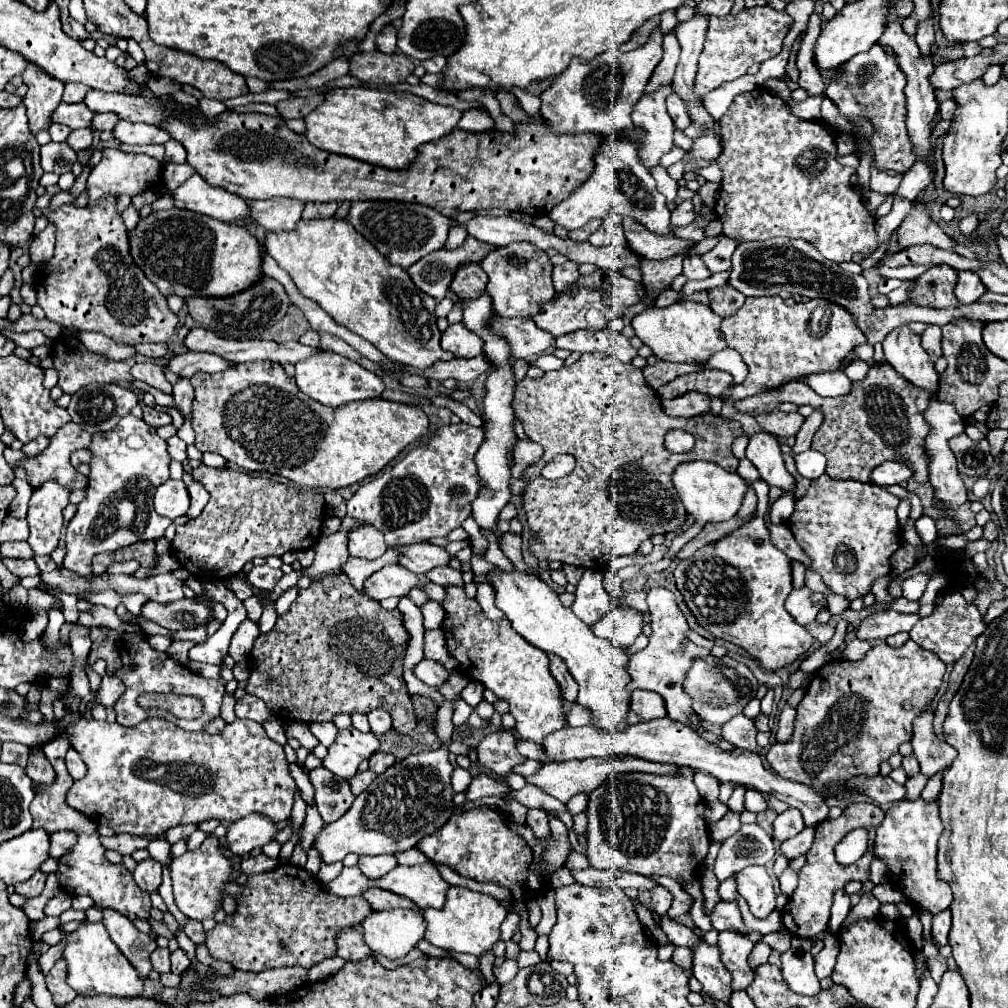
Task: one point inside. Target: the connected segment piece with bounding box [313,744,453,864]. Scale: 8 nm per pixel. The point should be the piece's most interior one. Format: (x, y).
(412, 799)

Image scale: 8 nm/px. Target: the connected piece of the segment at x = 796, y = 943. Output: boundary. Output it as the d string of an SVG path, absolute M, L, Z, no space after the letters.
M793 938L791 948L781 954L781 970L789 988L803 996L815 996L821 992L819 978L813 970L815 962L811 956L809 938Z

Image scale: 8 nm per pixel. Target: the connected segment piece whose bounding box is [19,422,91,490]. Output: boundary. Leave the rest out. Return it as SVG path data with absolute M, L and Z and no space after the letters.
M67 422L65 426L61 426L55 436L51 438L51 444L43 450L43 454L37 454L37 456L27 456L25 460L19 462L19 466L27 472L27 482L33 490L37 490L43 482L47 480L53 480L61 486L65 486L67 490L77 490L77 488L87 488L88 477L79 473L69 462L69 454L73 450L79 450L79 448L87 448L89 446L89 438L91 434L81 430L81 426L77 426L75 422Z

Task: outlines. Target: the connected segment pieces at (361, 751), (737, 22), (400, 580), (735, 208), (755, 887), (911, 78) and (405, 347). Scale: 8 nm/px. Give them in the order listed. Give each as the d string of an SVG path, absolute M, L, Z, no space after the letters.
M345 728L337 732L335 742L327 748L327 756L321 760L323 768L333 772L335 776L341 776L345 780L353 778L357 772L357 766L363 760L369 760L373 752L377 752L379 740L367 732L359 732L355 728Z
M769 4L743 8L737 16L711 16L709 32L705 38L705 48L699 58L699 70L695 78L695 90L699 98L707 92L719 88L727 80L735 80L735 76L743 76L751 64L761 64L773 56L777 56L783 48L783 38L793 26L793 18L787 12L777 12Z
M385 566L371 574L363 586L363 592L373 600L383 600L389 596L405 596L411 588L419 586L419 578L403 570L403 566Z
M757 88L757 90L751 90L747 94L739 94L735 98L735 102L731 104L729 112L719 120L721 124L721 142L723 142L723 152L721 156L717 158L717 164L723 172L723 178L721 178L721 190L719 190L719 198L715 202L715 214L717 218L723 222L723 234L727 238L733 238L737 242L753 242L753 240L769 240L773 236L785 236L785 238L803 238L807 242L811 242L825 258L833 260L833 262L849 262L853 258L853 254L863 254L863 256L871 256L873 250L875 250L875 220L873 216L865 210L863 206L863 200L859 194L853 192L853 184L849 182L851 174L855 172L855 168L847 168L847 166L841 166L837 160L835 160L835 140L833 136L827 132L827 126L821 124L821 122L809 122L809 120L801 120L797 116L793 116L787 108L787 104L779 98L779 96L773 96L767 88Z
M747 866L735 878L737 892L747 900L751 914L755 918L767 918L775 910L775 892L765 866Z
M887 22L885 24L885 30L883 30L881 38L879 38L879 44L893 50L893 54L897 56L897 64L899 64L901 72L907 76L907 86L905 86L905 98L907 98L907 130L909 130L909 136L911 136L915 154L917 154L917 158L919 156L925 156L925 154L933 156L935 146L931 144L931 128L929 128L929 124L933 122L933 118L937 114L937 100L935 100L935 88L929 82L929 76L935 70L935 66L931 62L931 56L929 54L921 54L915 38L909 36L909 34L905 34L899 22Z
M301 218L291 232L267 232L265 234L265 250L269 256L277 260L277 264L289 272L291 280L299 288L299 292L311 300L315 300L337 324L353 330L361 338L369 340L377 350L381 350L387 358L397 364L405 364L417 370L431 368L433 362L451 360L453 354L441 350L435 316L435 300L417 290L411 282L409 274L401 266L393 266L379 250L375 250L349 222L347 218Z

